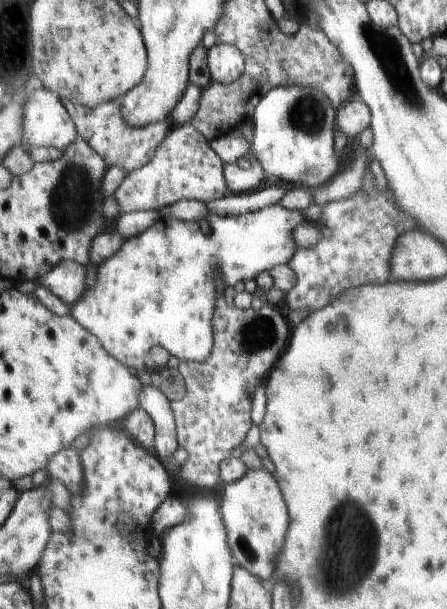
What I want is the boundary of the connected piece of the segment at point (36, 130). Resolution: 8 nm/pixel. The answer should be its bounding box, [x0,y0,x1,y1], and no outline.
[23,89,80,153]

